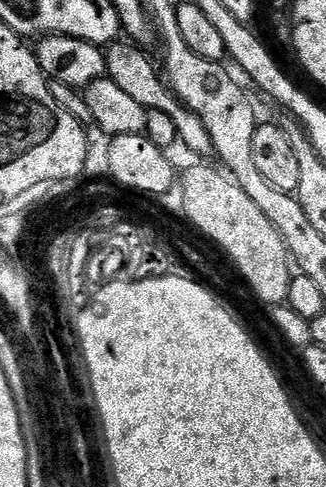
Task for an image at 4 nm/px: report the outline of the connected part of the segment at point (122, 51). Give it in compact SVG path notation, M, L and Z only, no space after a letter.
M119 39L105 46L104 52L106 55L105 76L109 77L112 83L116 83L116 87L120 87L132 99L136 99L136 103L140 103L147 111L152 109L164 111L164 115L168 115L172 123L176 123L178 141L186 144L192 152L207 154L211 152L210 136L208 131L204 131L204 123L200 123L200 119L196 119L196 115L170 92L159 66L155 62L154 65L150 62L145 48L129 40Z

